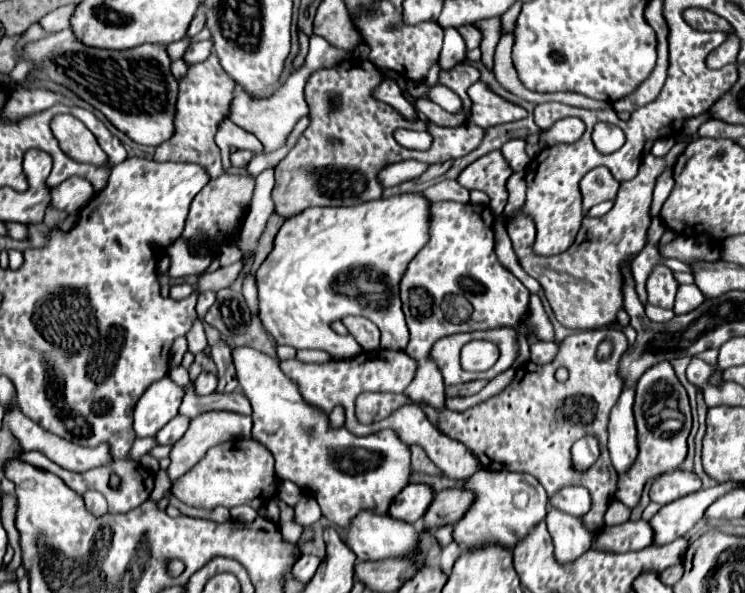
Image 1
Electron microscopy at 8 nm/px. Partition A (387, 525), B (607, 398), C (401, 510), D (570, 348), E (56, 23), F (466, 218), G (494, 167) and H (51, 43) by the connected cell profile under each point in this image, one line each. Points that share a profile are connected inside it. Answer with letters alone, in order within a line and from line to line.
A
B D
C
E
F
G
H

